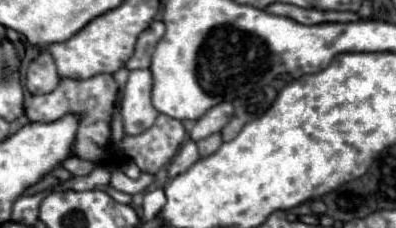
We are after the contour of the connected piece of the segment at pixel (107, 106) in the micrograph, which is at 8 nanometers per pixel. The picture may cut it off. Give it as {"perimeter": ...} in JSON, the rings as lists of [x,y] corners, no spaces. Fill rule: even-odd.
{"perimeter":[[[95,75],[93,79],[61,79],[57,89],[47,93],[47,95],[35,95],[27,99],[25,115],[29,121],[41,121],[41,123],[51,123],[61,119],[67,113],[79,113],[81,123],[77,131],[77,139],[73,143],[73,153],[79,159],[89,159],[89,161],[107,161],[109,151],[107,145],[111,143],[111,111],[113,111],[113,95],[117,93],[117,83],[113,75]]]}

